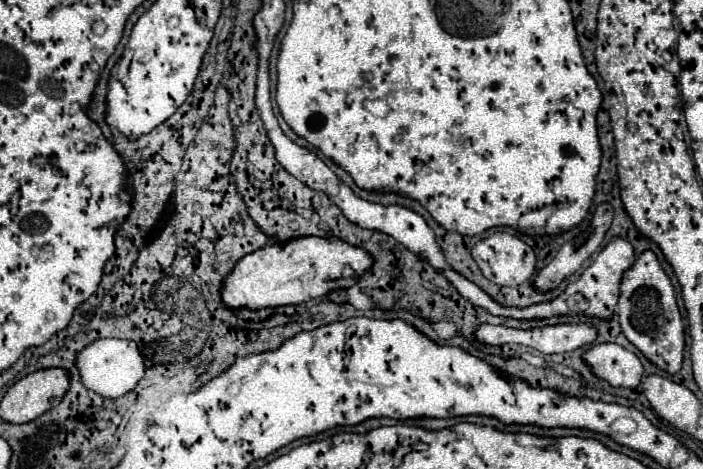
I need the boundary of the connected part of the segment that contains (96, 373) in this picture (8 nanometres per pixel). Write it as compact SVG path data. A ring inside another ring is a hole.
M100 338L100 340L88 344L80 352L76 366L80 370L82 384L88 390L92 390L104 398L124 396L140 382L140 378L144 376L144 370L146 370L138 344L134 340L120 340L120 338Z

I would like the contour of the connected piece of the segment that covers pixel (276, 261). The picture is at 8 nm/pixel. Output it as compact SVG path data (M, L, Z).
M300 236L300 240L288 240L288 244L272 244L260 250L254 250L252 254L244 256L234 272L224 280L222 288L222 300L228 308L274 308L274 306L286 306L286 304L302 304L312 298L322 298L332 290L338 288L348 288L352 286L352 278L344 278L342 272L346 266L352 266L356 276L362 276L372 268L372 256L364 252L364 248L356 248L352 244L344 244L344 240L330 236L330 238L320 238L320 236Z

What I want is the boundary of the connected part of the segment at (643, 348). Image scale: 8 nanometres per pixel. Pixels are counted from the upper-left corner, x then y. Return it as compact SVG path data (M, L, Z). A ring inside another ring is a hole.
M652 250L642 252L624 272L618 298L618 316L624 336L658 368L676 374L682 368L684 324L676 304L674 288Z

